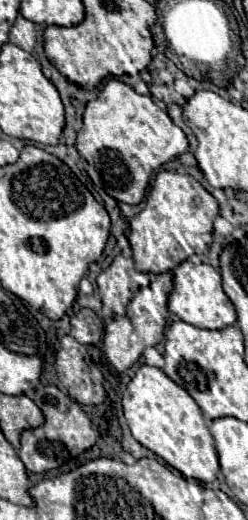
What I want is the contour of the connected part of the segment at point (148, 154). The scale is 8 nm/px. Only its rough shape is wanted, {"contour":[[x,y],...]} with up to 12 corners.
{"contour":[[108,79],[76,147],[96,187],[144,199],[188,151],[152,97]]}

